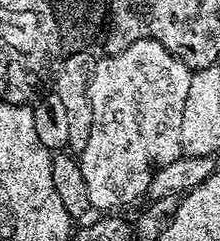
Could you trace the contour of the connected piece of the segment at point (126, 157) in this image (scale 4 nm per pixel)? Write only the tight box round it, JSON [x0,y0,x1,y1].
[78,37,192,211]

